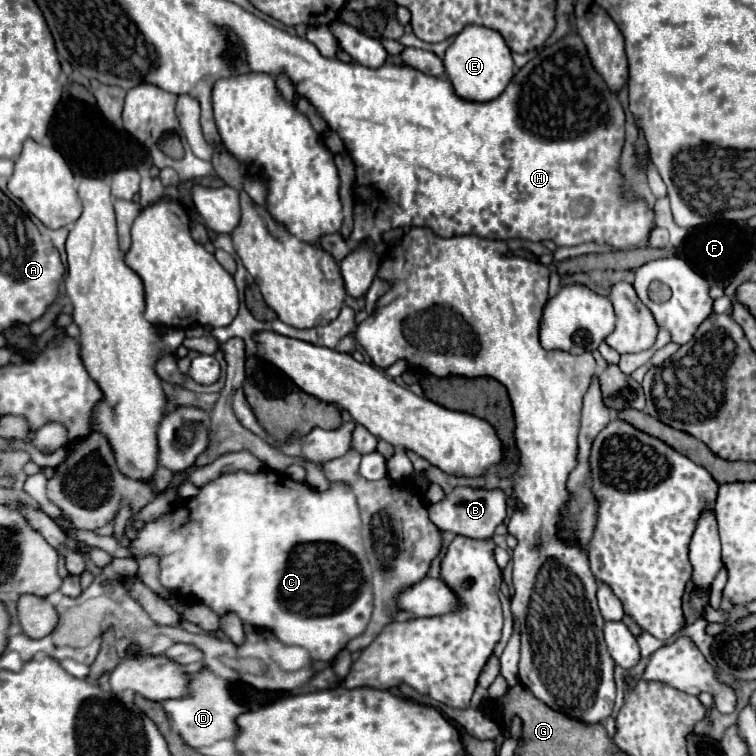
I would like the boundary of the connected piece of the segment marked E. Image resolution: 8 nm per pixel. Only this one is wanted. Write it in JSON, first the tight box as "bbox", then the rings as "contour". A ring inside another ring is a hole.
{"bbox":[444,26,514,102],"contour":[[[466,26],[454,38],[444,54],[444,68],[454,92],[470,102],[490,102],[498,98],[514,76],[514,62],[504,38],[498,32],[482,26]]]}

